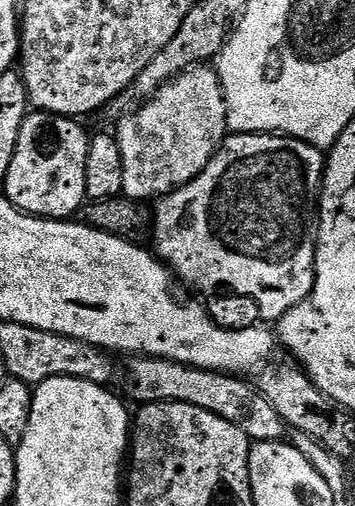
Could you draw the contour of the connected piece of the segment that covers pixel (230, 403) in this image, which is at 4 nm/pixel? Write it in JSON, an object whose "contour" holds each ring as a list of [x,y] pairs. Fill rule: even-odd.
{"contour":[[[137,356],[130,362],[133,363],[129,366],[129,394],[137,404],[174,402],[203,408],[203,412],[211,412],[215,416],[223,416],[223,420],[231,420],[235,428],[248,436],[250,443],[280,442],[286,437],[287,427],[283,416],[279,416],[279,412],[275,412],[275,407],[268,402],[267,396],[259,393],[256,385],[244,377],[219,374],[214,370],[195,368],[166,358]]]}

